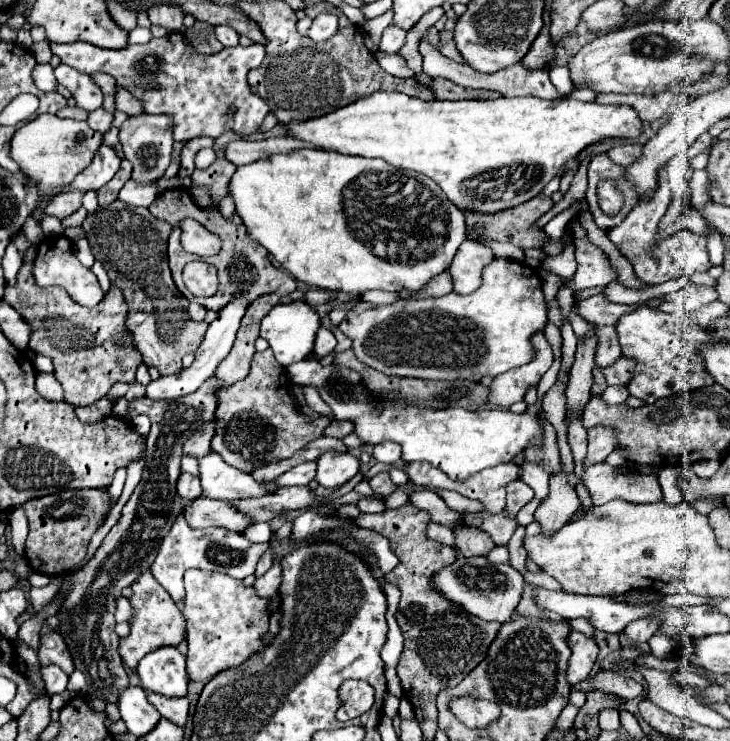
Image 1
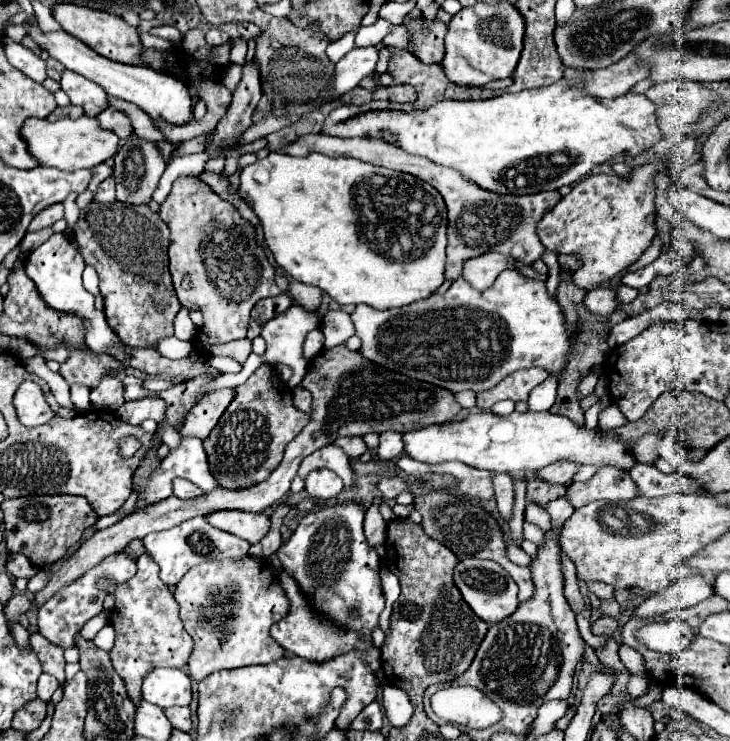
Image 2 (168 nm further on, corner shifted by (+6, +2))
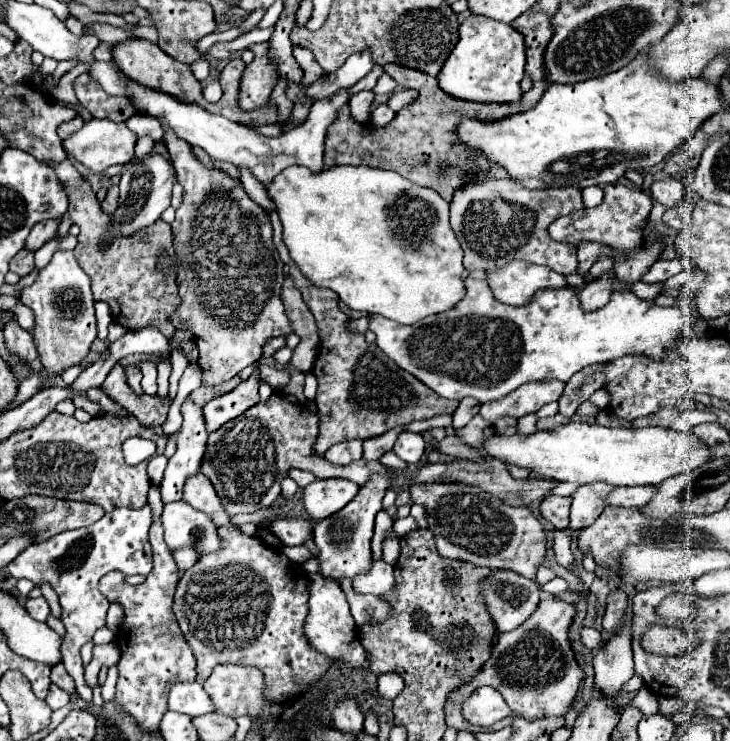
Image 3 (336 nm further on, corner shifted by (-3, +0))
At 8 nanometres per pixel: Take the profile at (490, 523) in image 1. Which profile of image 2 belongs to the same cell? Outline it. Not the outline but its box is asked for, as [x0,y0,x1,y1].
[506,545,530,565]

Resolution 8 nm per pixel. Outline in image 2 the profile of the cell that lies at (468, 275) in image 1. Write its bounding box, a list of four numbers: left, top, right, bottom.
[462,253,514,291]

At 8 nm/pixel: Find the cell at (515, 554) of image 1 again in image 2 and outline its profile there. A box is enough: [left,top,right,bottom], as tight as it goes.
[494,473,514,521]

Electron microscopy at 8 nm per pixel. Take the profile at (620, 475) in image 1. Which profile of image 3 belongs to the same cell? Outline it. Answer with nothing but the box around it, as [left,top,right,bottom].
[571,483,613,531]

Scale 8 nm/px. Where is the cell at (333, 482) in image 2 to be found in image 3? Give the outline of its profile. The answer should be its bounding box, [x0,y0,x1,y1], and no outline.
[303,479,359,521]

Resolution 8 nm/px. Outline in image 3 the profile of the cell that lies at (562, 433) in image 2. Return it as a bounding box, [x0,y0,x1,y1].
[485,421,711,487]

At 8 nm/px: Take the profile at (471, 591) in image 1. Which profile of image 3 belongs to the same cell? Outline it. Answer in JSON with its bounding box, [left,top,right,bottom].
[483,571,541,631]

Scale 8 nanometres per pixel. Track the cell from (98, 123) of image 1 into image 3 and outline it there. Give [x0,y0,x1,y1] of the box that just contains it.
[127,115,163,141]

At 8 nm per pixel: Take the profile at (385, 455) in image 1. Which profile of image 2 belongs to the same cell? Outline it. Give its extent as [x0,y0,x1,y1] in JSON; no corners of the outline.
[378,431,404,461]

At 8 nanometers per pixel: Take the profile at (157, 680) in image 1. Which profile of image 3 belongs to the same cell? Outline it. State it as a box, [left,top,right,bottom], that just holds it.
[169,683,215,717]

